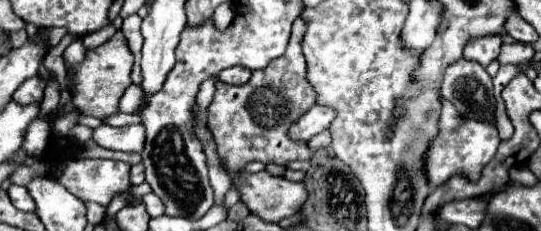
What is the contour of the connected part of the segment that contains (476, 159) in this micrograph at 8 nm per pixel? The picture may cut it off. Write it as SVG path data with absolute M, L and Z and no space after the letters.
M441 100L441 116L439 116L439 136L433 140L433 146L429 146L429 154L425 158L425 170L429 176L431 188L441 184L441 180L449 180L453 172L465 172L471 180L477 180L483 166L495 156L497 146L501 144L497 128L489 122L479 122L473 118L461 118L457 108L449 104L449 100Z

